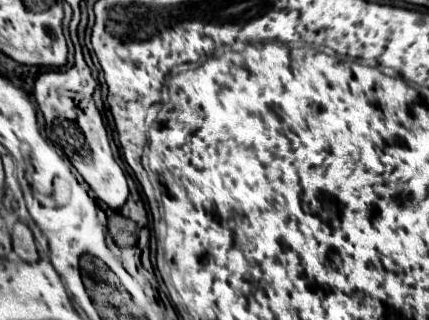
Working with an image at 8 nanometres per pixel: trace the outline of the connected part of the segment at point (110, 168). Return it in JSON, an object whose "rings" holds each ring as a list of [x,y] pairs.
{"rings":[[[76,27],[76,35],[70,33],[70,38],[74,45],[74,67],[68,69],[68,71],[48,71],[48,73],[42,73],[38,79],[36,79],[36,85],[34,85],[34,97],[38,101],[38,107],[44,115],[44,129],[46,129],[46,139],[50,143],[56,143],[60,145],[60,149],[64,151],[64,155],[68,157],[68,161],[72,163],[72,167],[82,175],[82,179],[88,183],[88,187],[94,191],[94,195],[104,201],[108,205],[108,209],[120,209],[126,199],[128,199],[128,183],[126,183],[126,173],[124,169],[114,161],[112,157],[112,149],[110,149],[110,143],[108,143],[108,133],[106,133],[106,127],[102,123],[102,115],[100,111],[96,109],[94,105],[94,99],[92,99],[92,93],[96,89],[96,81],[92,79],[90,75],[90,69],[86,65],[84,59],[82,45],[80,44],[78,37],[78,27]]]}

